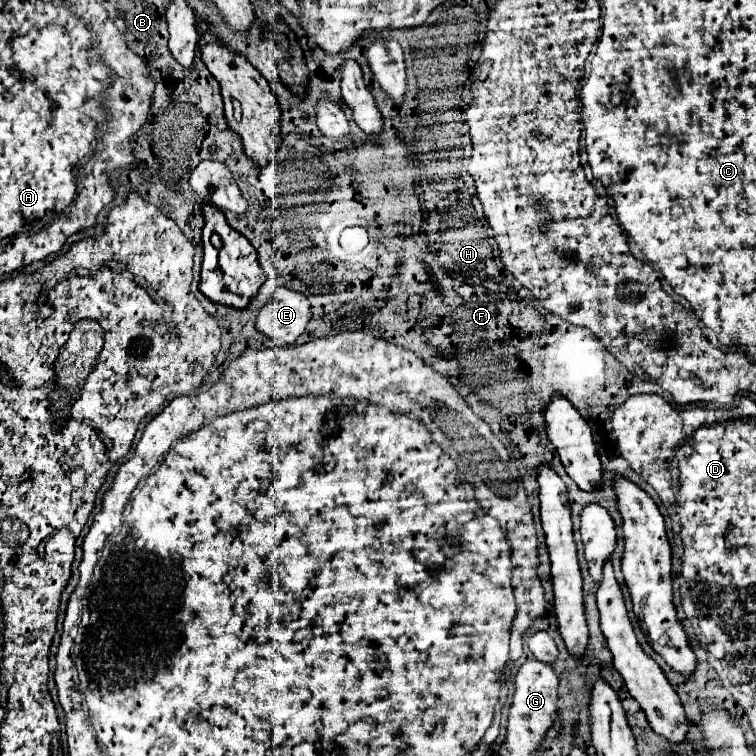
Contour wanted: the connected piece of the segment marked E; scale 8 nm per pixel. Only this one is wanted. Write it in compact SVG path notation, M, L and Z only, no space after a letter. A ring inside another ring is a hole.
M279 285L273 299L259 309L255 327L267 337L291 345L305 331L309 319L311 305L305 295Z

